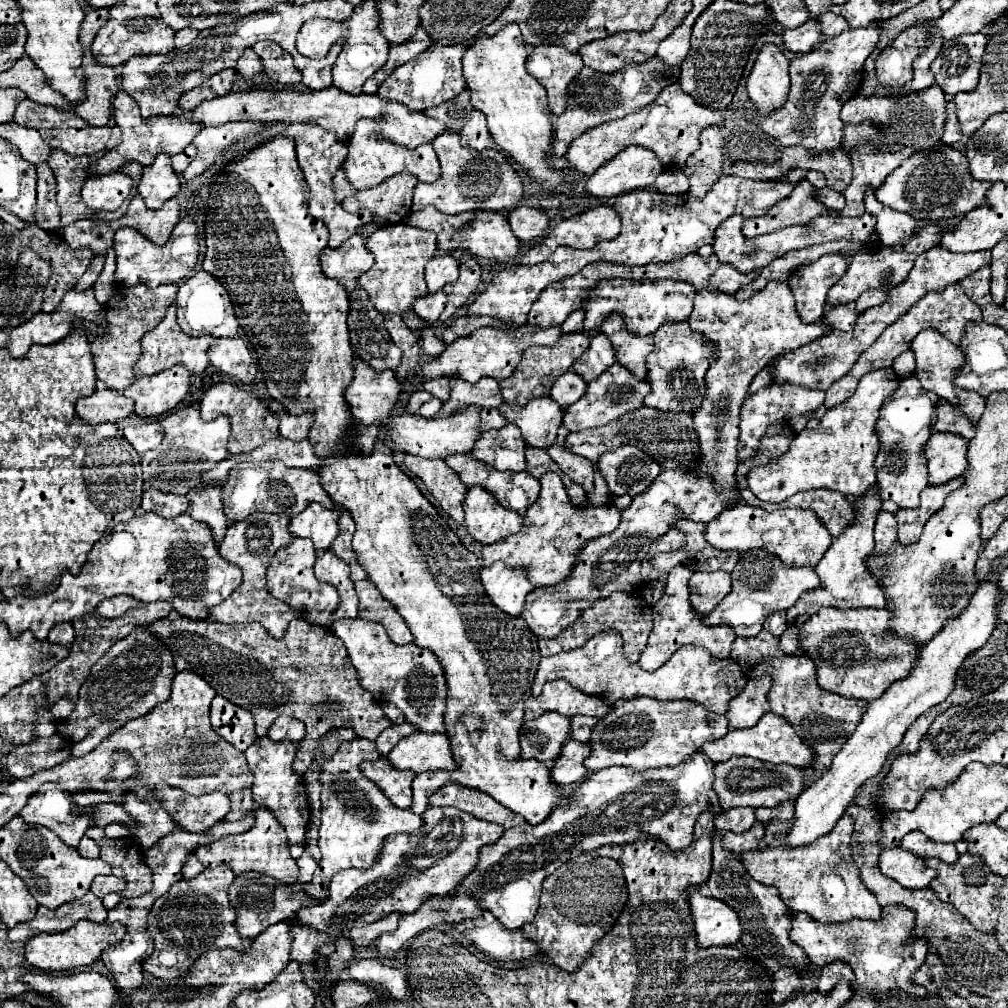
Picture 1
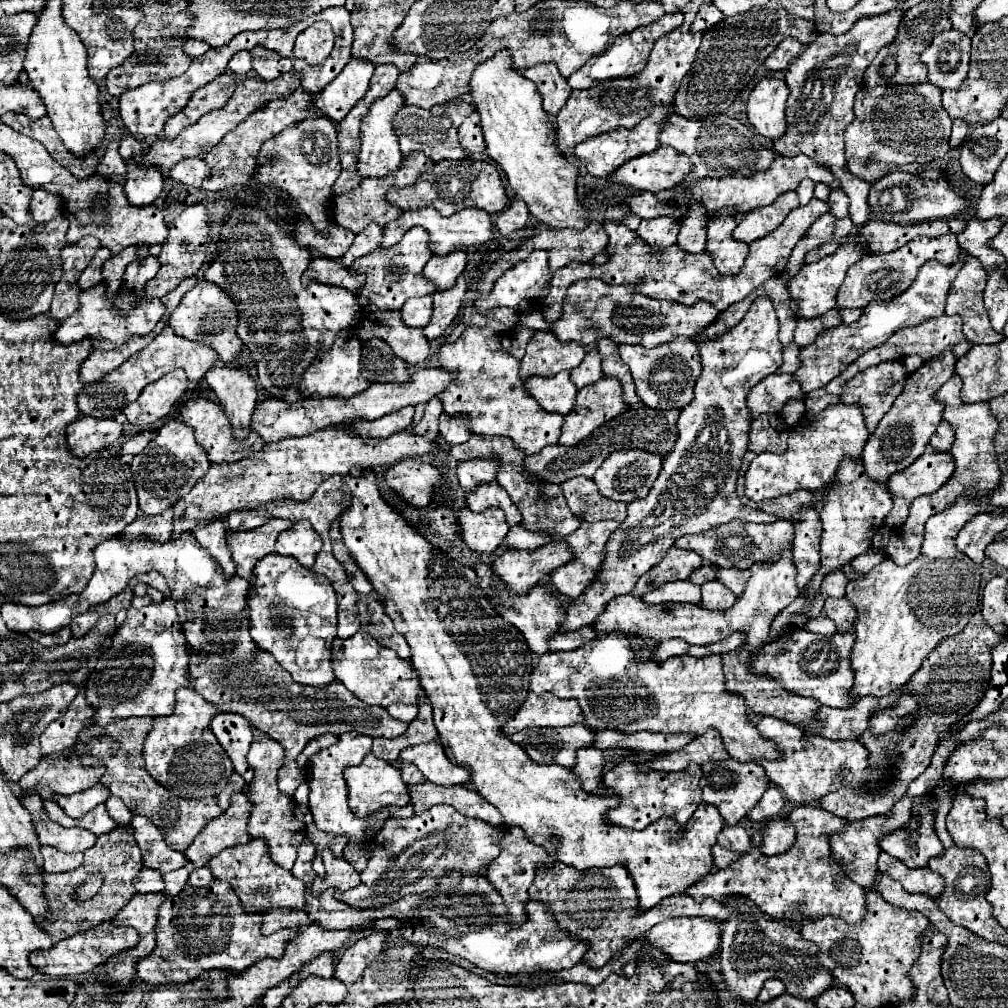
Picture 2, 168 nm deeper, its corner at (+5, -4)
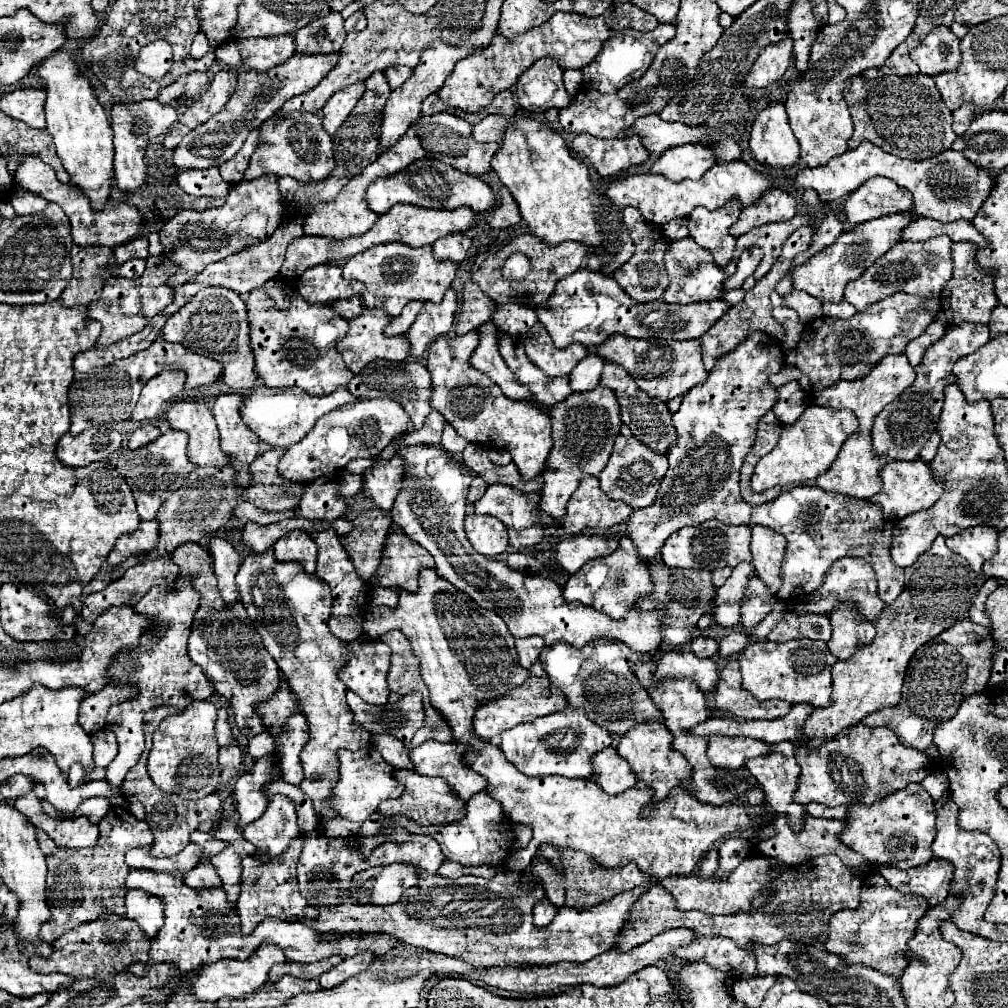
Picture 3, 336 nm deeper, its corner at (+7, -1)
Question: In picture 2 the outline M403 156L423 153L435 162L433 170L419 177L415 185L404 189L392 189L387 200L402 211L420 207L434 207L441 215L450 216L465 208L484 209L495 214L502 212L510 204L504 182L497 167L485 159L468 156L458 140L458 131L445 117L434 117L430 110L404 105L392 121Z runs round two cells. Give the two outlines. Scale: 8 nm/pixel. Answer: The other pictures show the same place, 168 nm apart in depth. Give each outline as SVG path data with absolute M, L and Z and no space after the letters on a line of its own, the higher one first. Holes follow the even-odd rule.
M404 105L395 114L392 125L403 156L419 152L425 154L433 162L442 161L442 159L463 160L463 158L468 158L468 154L459 144L456 126L445 117L434 117L430 110Z
M472 156L463 160L442 159L442 161L435 162L433 170L419 177L412 187L392 189L387 193L387 200L400 207L402 211L434 207L444 216L453 215L465 208L484 209L486 213L498 214L510 204L509 197L497 167L481 157Z

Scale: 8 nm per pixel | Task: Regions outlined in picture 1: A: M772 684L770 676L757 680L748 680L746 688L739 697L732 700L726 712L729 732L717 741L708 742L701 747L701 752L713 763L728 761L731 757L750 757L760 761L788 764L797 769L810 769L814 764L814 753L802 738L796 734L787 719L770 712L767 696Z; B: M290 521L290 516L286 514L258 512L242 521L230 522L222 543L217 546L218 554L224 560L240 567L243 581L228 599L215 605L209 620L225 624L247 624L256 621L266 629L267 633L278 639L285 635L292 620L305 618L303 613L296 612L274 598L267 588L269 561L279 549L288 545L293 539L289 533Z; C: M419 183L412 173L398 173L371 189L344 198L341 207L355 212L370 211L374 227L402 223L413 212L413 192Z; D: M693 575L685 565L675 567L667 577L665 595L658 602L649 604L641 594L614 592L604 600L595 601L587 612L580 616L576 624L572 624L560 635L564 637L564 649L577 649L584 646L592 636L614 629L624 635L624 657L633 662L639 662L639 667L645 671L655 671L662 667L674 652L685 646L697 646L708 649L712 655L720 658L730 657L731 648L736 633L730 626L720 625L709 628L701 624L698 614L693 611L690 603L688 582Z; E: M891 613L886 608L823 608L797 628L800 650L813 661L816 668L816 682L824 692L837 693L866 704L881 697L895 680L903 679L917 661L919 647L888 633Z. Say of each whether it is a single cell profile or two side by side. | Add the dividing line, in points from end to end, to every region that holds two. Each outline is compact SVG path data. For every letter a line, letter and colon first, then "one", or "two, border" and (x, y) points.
A: two, border (769, 712), (766, 712), (754, 726), (729, 730)
B: one
C: one
D: two, border (651, 604), (652, 628), (646, 645), (639, 654), (639, 661)
E: one

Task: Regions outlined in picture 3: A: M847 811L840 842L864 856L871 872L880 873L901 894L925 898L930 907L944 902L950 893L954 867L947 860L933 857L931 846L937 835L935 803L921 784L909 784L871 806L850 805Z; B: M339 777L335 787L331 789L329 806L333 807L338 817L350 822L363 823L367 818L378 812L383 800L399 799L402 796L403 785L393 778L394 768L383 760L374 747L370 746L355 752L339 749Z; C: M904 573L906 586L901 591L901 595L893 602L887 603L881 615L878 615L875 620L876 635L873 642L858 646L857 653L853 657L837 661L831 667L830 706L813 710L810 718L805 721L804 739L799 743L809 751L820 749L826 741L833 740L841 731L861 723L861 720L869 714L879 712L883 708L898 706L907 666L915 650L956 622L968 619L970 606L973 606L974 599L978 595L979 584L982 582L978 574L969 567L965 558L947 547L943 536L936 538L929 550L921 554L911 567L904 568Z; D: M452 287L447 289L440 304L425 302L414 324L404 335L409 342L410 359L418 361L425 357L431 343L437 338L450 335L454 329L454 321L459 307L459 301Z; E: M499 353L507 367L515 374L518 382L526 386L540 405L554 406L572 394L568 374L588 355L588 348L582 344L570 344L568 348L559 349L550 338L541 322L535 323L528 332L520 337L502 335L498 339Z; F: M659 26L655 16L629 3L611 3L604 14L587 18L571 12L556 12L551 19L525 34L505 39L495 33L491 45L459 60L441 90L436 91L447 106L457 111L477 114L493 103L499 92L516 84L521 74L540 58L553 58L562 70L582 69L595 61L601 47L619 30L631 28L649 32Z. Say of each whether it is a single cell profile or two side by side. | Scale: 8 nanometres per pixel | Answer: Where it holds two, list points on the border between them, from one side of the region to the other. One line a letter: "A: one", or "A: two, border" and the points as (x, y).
A: two, border (933, 857), (923, 865), (907, 869), (884, 865), (880, 872)
B: one
C: one
D: one
E: two, border (521, 338), (526, 355), (550, 377), (568, 375)
F: one

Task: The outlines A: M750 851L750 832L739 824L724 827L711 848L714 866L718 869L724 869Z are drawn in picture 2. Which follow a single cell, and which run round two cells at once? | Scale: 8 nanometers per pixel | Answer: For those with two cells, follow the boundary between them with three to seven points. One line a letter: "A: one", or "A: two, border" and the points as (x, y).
A: two, border (716, 843), (718, 842), (725, 848), (741, 854)

